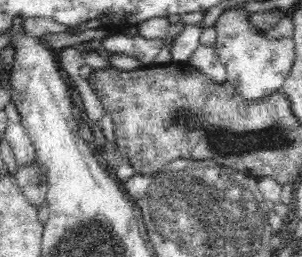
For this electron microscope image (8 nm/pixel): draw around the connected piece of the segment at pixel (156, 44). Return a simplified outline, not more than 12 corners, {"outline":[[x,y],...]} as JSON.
{"outline":[[120,29],[101,40],[106,50],[136,57],[142,67],[154,65],[165,45]]}

